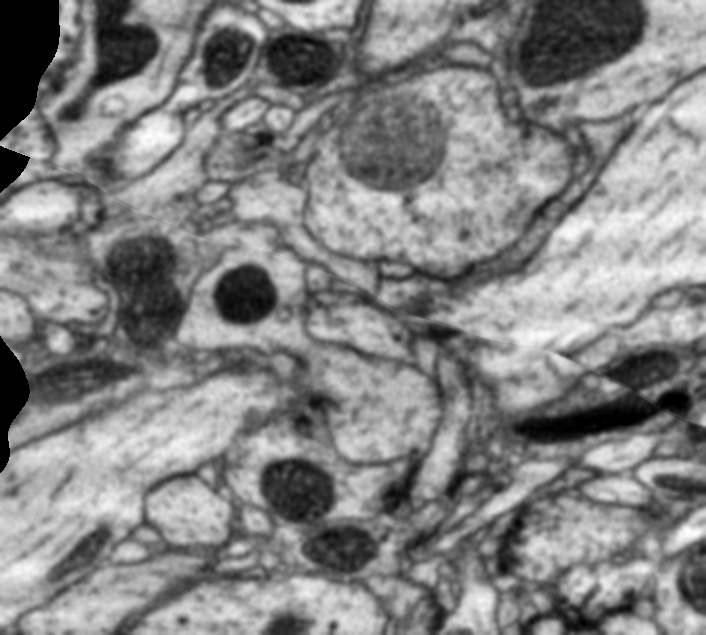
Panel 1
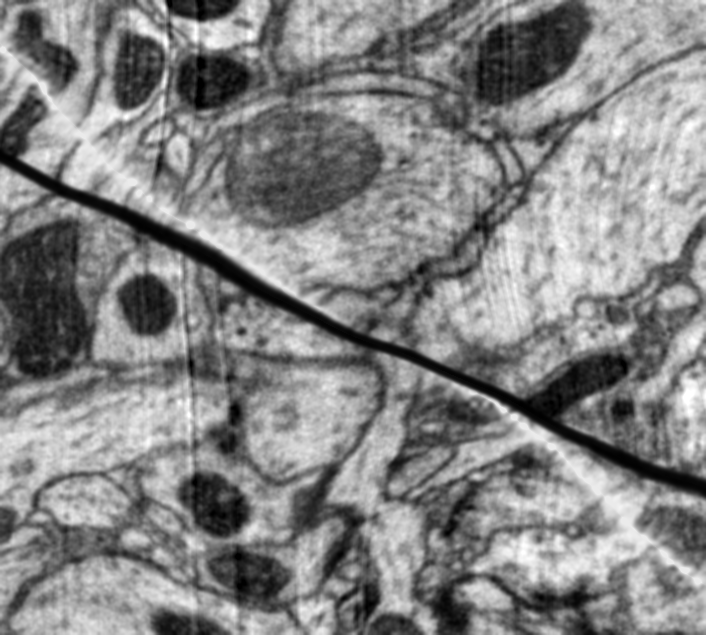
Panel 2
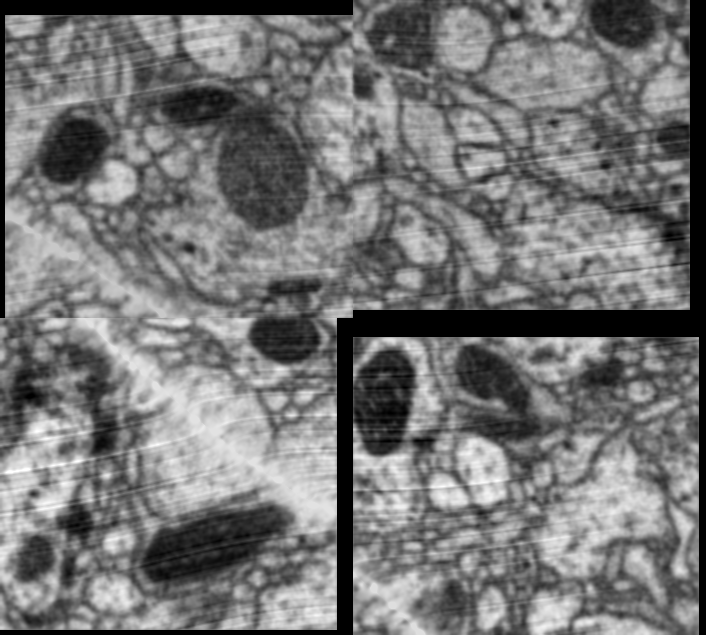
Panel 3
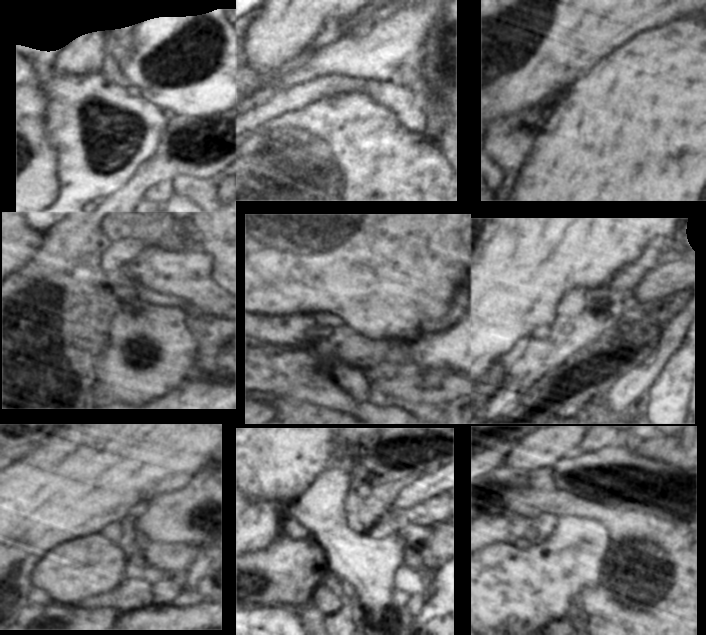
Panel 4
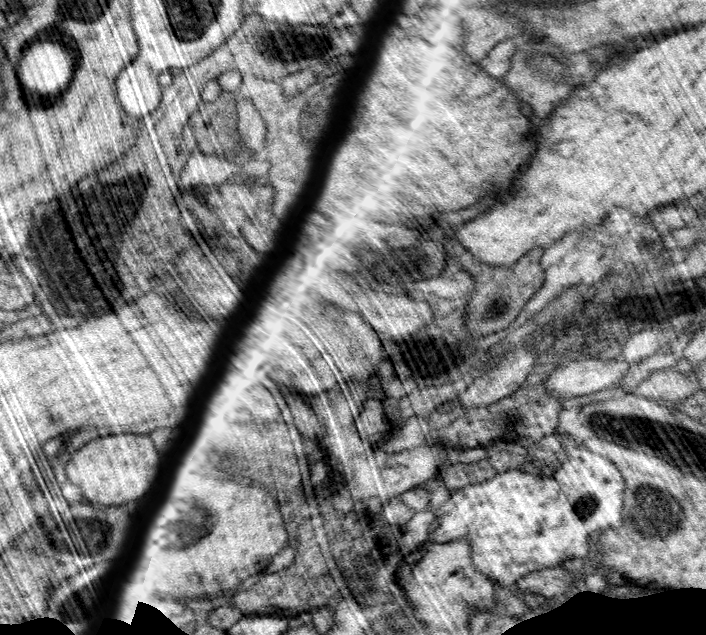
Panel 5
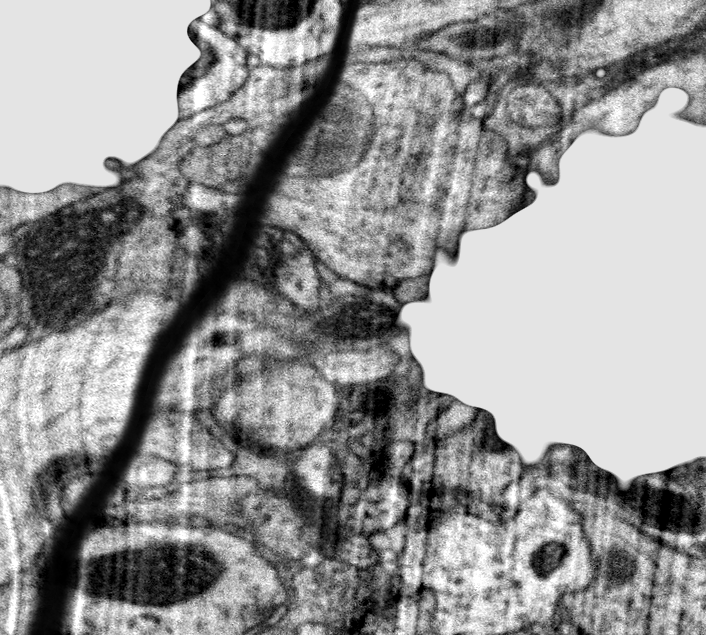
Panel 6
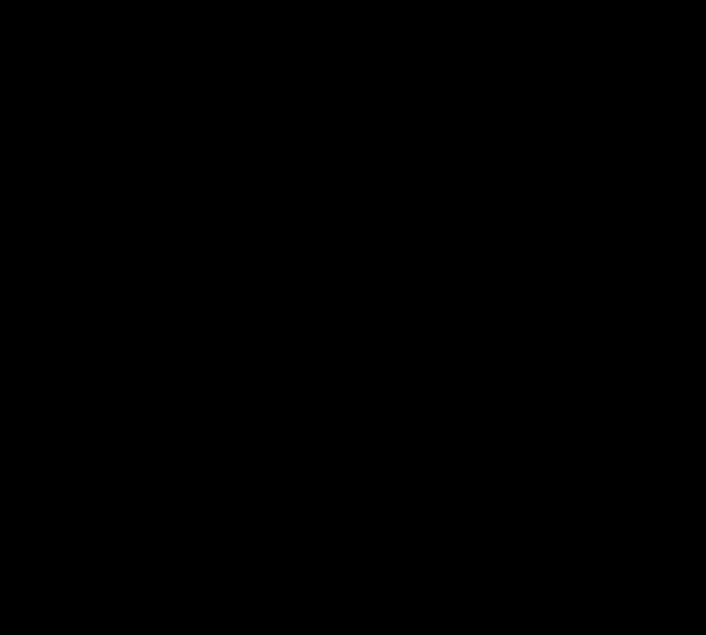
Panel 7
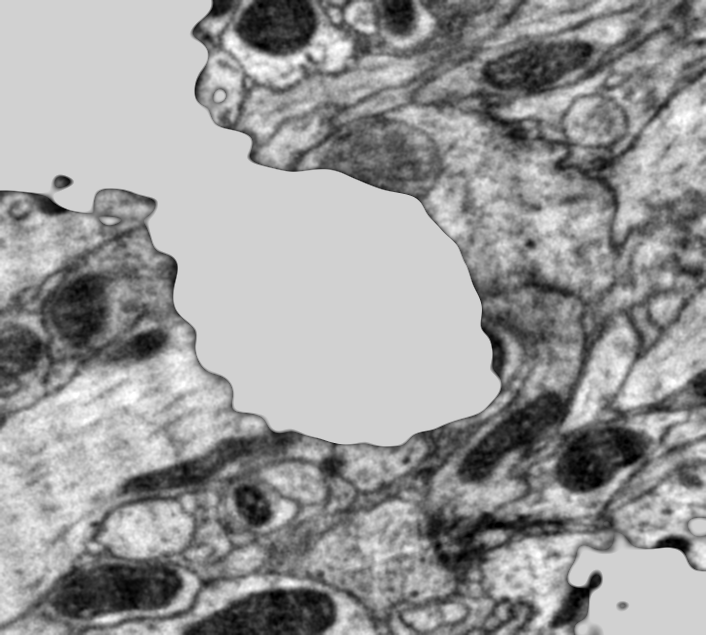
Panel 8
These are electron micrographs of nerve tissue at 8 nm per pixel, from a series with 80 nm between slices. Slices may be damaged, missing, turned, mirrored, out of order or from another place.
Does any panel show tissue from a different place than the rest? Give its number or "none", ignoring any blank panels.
3

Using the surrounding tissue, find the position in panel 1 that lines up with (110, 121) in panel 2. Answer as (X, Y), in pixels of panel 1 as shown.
(198, 101)

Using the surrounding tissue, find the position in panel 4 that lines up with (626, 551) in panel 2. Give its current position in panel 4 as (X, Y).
(576, 571)

